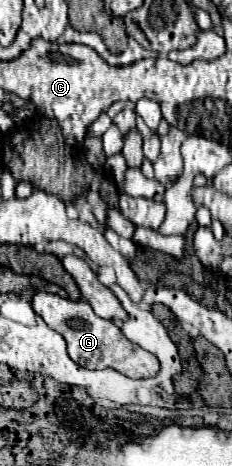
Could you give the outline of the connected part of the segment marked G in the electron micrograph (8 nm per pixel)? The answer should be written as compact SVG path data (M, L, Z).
M37 291L33 295L33 311L51 327L55 329L59 335L63 335L63 339L67 341L67 353L69 357L85 367L85 369L115 369L131 379L145 379L145 377L155 377L159 371L159 361L155 355L151 355L149 351L141 349L139 345L133 345L131 341L125 339L125 335L121 333L121 329L107 319L101 319L93 313L91 305L85 301L71 301L71 299L63 299L59 295L53 293L45 293L45 291Z

